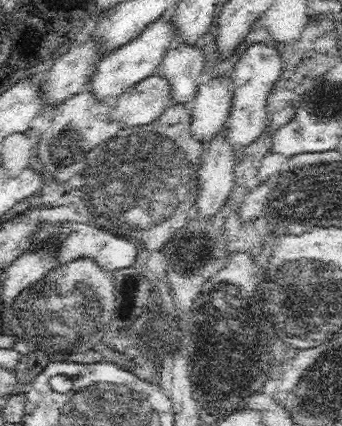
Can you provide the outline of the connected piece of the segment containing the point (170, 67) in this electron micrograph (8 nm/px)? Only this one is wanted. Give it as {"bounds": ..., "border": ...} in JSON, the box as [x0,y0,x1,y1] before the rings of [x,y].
{"bounds":[156,41,204,105],"border":[[[176,41],[166,52],[156,74],[168,80],[174,103],[192,105],[198,86],[204,78],[203,70],[202,48]]]}

